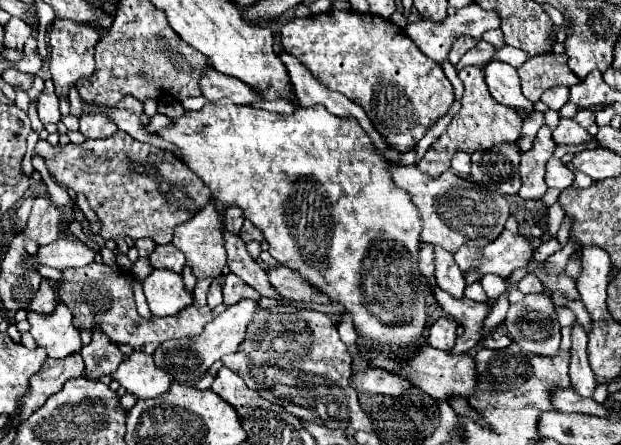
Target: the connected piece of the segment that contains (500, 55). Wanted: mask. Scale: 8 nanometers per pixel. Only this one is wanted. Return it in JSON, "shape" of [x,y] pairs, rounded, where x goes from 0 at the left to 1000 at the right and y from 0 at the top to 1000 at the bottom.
{"shape":[[[810,103],[804,117],[797,117],[797,130],[823,144],[826,153],[836,153],[836,148],[849,135],[845,117],[839,117],[839,112],[833,112],[833,108],[820,108],[820,103]]]}

